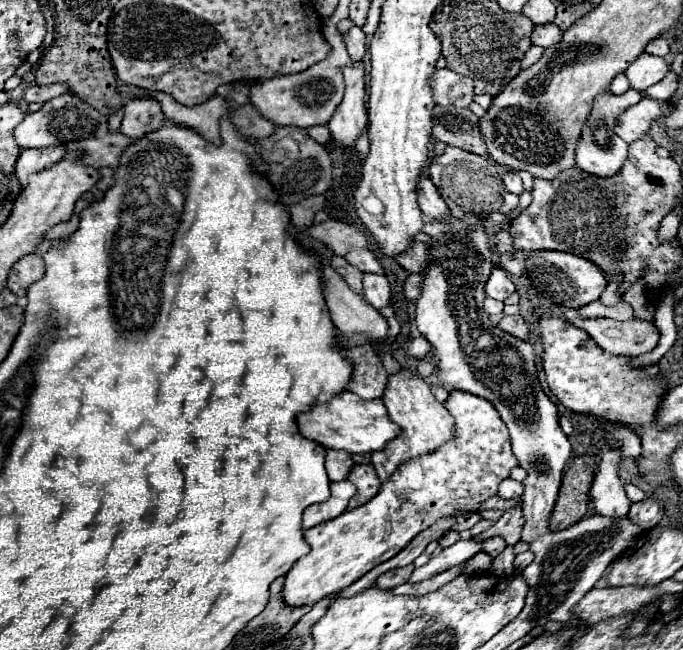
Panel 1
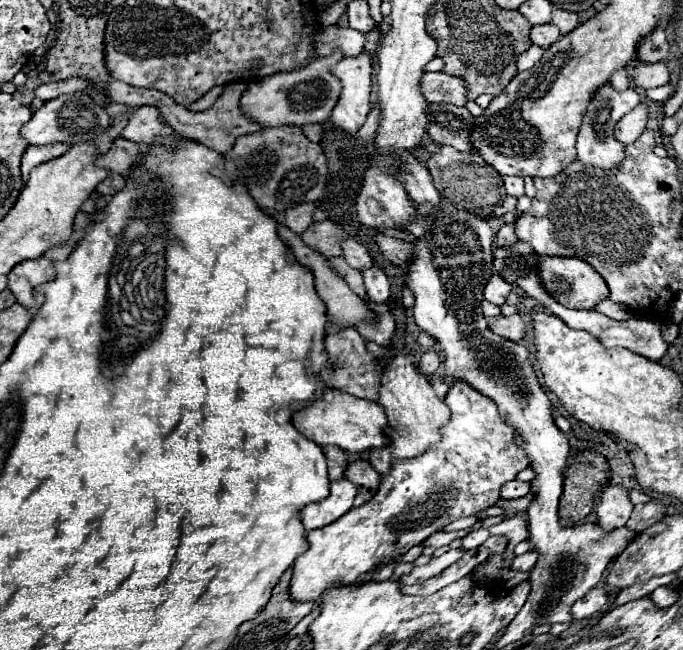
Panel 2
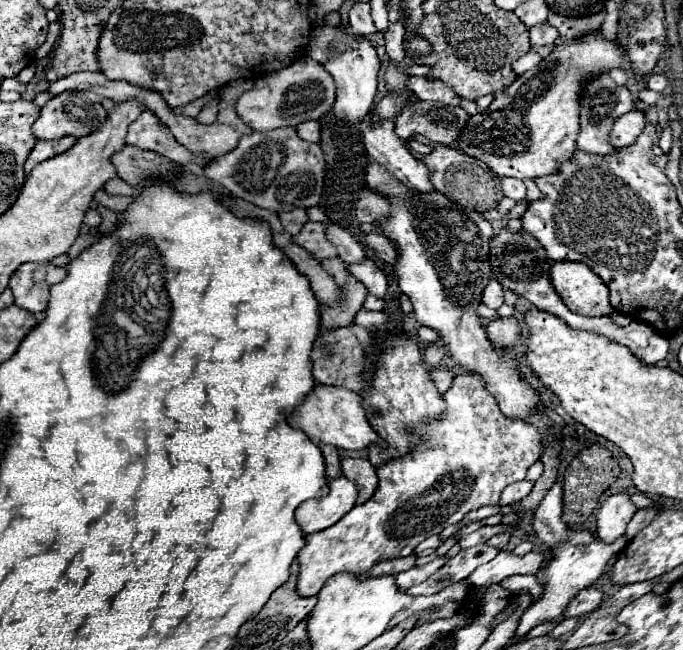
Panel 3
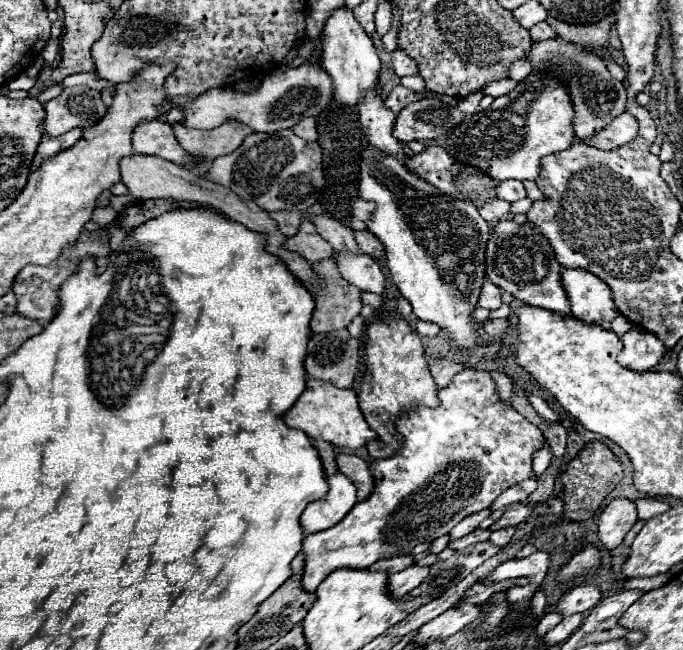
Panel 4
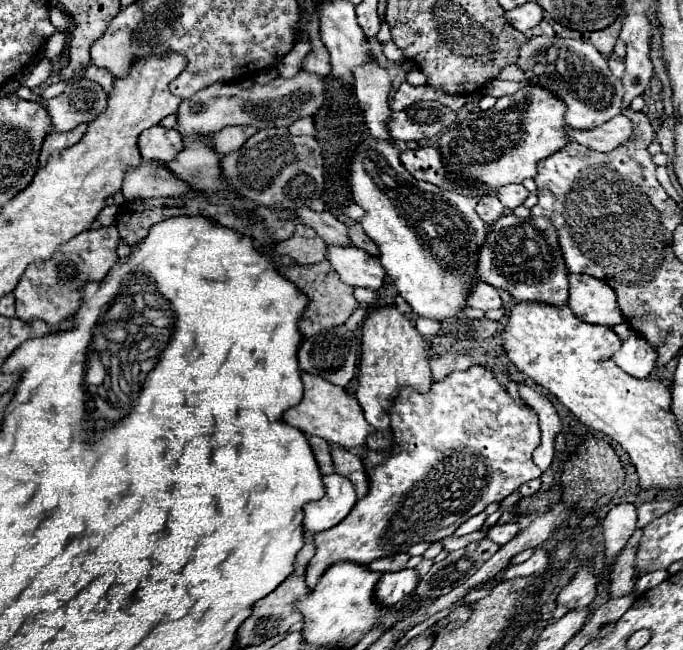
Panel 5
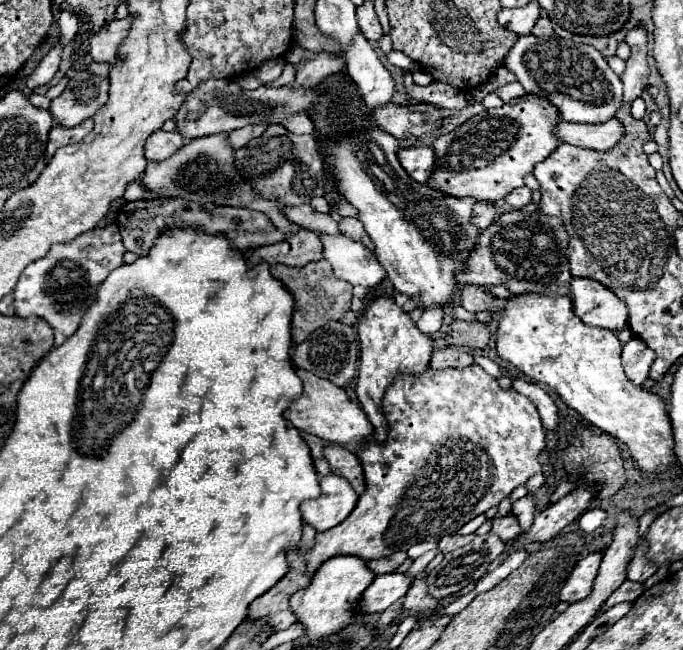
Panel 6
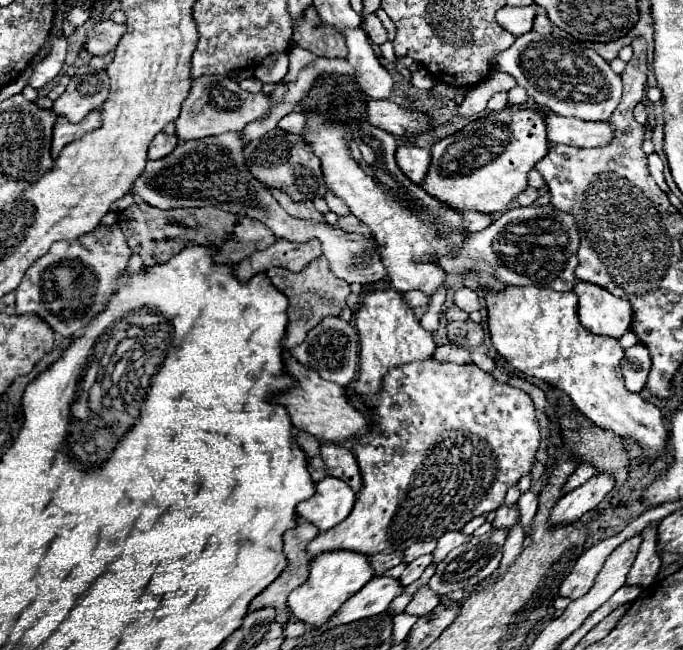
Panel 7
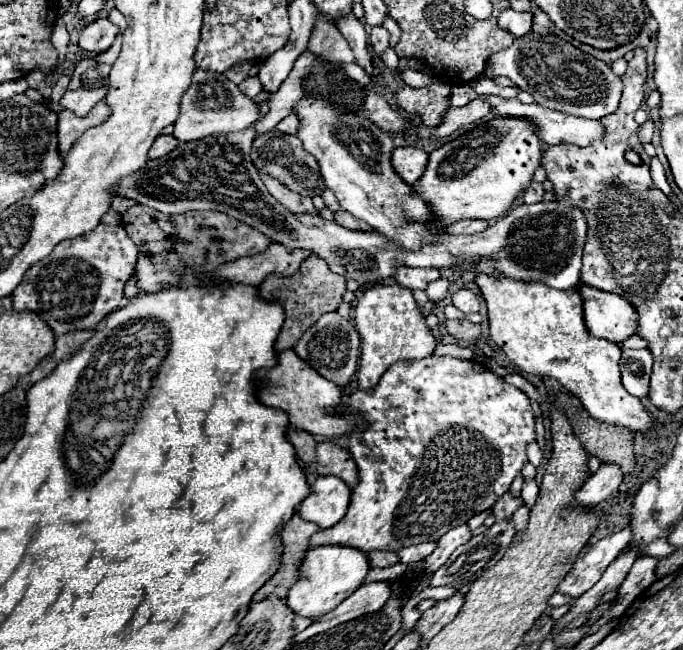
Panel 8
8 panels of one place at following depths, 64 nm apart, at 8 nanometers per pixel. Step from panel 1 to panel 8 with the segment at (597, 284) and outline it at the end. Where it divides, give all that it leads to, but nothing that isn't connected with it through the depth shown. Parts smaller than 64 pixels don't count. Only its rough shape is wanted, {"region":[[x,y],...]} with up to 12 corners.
{"region":[[580,286],[590,334],[622,344],[636,334],[636,308]]}

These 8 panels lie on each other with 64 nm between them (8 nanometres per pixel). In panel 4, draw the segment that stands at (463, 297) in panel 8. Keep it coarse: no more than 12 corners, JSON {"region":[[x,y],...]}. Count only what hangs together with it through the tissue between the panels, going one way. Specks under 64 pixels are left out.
{"region":[[484,282],[478,306],[496,310],[502,306],[500,288]]}

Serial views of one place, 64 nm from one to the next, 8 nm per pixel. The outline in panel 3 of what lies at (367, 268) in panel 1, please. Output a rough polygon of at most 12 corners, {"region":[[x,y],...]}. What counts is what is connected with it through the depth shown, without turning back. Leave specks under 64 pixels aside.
{"region":[[326,226],[338,256],[352,264],[364,260],[364,248],[340,226]]}

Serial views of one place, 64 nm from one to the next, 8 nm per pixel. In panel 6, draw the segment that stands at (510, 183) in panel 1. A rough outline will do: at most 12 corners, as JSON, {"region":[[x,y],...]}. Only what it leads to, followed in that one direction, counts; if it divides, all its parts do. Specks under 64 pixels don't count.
{"region":[[522,186],[504,198],[510,208],[532,202],[532,190]]}

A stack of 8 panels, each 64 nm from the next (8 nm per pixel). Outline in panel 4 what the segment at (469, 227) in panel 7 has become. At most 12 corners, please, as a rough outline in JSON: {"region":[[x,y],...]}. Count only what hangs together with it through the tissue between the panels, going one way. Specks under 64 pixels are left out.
{"region":[[488,200],[478,212],[488,224],[508,216],[510,204]]}

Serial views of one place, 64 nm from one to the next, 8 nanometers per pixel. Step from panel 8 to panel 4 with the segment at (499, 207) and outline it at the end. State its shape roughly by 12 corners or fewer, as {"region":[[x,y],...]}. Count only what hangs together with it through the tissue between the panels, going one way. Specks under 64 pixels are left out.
{"region":[[532,72],[444,148],[492,180],[536,180],[574,140],[572,102]]}

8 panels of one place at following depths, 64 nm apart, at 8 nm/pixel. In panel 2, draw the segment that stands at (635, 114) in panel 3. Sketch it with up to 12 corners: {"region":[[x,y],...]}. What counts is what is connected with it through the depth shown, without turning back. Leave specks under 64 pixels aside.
{"region":[[638,104],[616,124],[616,140],[636,142],[646,130],[648,104]]}

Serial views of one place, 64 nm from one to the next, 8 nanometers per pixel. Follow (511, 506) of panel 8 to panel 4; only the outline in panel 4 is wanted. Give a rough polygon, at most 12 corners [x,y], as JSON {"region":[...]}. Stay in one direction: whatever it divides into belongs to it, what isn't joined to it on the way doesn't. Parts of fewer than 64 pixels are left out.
{"region":[[514,528],[494,530],[490,542],[506,546],[514,536]]}

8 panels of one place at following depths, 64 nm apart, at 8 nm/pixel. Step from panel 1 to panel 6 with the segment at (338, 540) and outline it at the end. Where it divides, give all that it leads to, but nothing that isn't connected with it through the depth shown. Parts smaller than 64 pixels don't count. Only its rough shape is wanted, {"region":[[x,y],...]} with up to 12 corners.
{"region":[[476,364],[402,374],[366,490],[308,574],[438,542],[542,470],[536,406]]}

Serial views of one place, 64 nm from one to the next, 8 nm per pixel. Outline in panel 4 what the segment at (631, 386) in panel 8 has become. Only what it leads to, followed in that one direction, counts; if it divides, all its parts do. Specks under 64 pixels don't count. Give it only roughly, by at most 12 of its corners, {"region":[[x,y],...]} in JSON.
{"region":[[636,326],[622,340],[617,361],[636,372],[652,370],[666,350]]}

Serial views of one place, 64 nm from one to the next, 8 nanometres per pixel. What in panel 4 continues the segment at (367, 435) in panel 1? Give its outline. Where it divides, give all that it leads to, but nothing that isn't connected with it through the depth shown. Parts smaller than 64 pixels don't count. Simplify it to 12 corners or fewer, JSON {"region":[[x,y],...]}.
{"region":[[308,378],[284,414],[338,448],[358,450],[378,434],[354,390]]}

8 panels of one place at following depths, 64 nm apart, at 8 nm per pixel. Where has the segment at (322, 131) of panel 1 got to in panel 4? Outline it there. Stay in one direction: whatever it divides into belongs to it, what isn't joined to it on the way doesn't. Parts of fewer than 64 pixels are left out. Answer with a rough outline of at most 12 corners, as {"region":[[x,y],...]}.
{"region":[[302,118],[292,132],[304,140],[318,140],[316,120]]}

